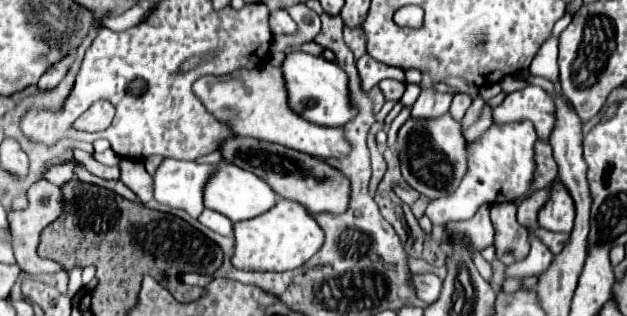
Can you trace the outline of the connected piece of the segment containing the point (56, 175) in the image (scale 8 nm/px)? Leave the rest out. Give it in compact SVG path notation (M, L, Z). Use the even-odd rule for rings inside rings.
M65 161L65 163L59 163L59 165L51 167L51 171L45 173L43 177L47 177L55 185L65 185L67 181L77 179L77 175L75 175L75 169L77 167L79 167L77 161Z

